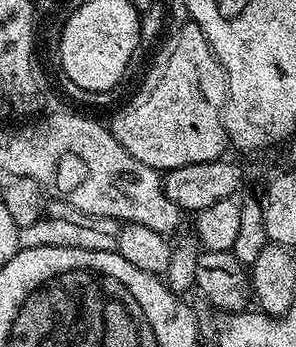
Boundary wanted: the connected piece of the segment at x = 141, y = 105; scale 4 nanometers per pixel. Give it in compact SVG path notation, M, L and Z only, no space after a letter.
M187 21L177 26L168 40L159 44L152 68L144 79L144 84L136 91L136 96L113 117L110 130L113 135L138 161L159 173L167 173L182 165L194 165L202 161L214 161L225 154L226 136L222 112L228 98L228 78L216 54L206 41L206 33L197 23Z

